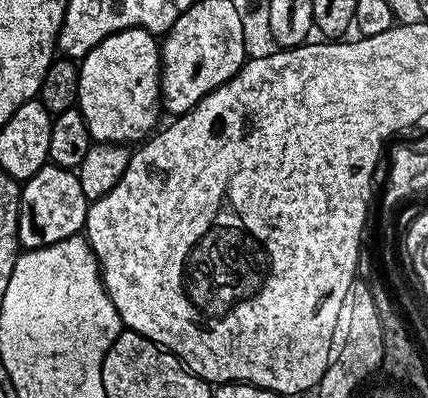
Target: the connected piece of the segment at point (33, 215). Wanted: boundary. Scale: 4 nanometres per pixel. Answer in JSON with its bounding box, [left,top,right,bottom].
[18,163,90,250]

